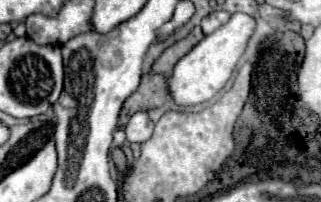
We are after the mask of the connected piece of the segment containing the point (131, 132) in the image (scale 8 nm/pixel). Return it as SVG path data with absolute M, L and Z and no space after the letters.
M136 112L124 128L128 142L136 142L136 144L146 142L152 136L152 130L154 130L154 124L150 122L146 112Z

